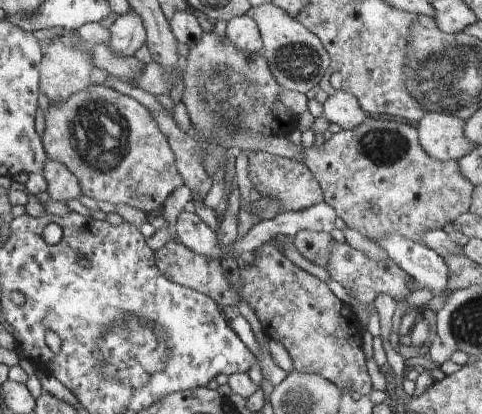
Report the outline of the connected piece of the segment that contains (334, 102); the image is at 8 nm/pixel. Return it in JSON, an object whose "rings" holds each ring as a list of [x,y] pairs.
{"rings":[[[338,90],[330,95],[323,105],[323,116],[330,123],[337,123],[343,129],[353,129],[361,125],[368,116],[360,106],[359,97],[352,92]]]}

